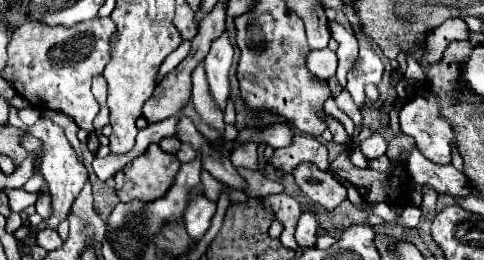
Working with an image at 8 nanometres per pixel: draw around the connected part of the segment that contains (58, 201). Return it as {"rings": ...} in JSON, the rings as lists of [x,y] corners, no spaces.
{"rings":[[[39,117],[39,121],[29,127],[29,133],[35,135],[37,139],[41,139],[45,143],[45,157],[41,161],[41,175],[43,179],[47,181],[47,187],[49,187],[49,195],[51,195],[51,215],[47,217],[47,229],[57,229],[57,225],[67,219],[69,211],[71,211],[71,205],[75,201],[75,197],[79,195],[79,191],[83,189],[85,185],[85,179],[87,179],[87,169],[85,165],[77,159],[71,143],[67,141],[63,129],[53,123],[51,119],[47,117]]]}

